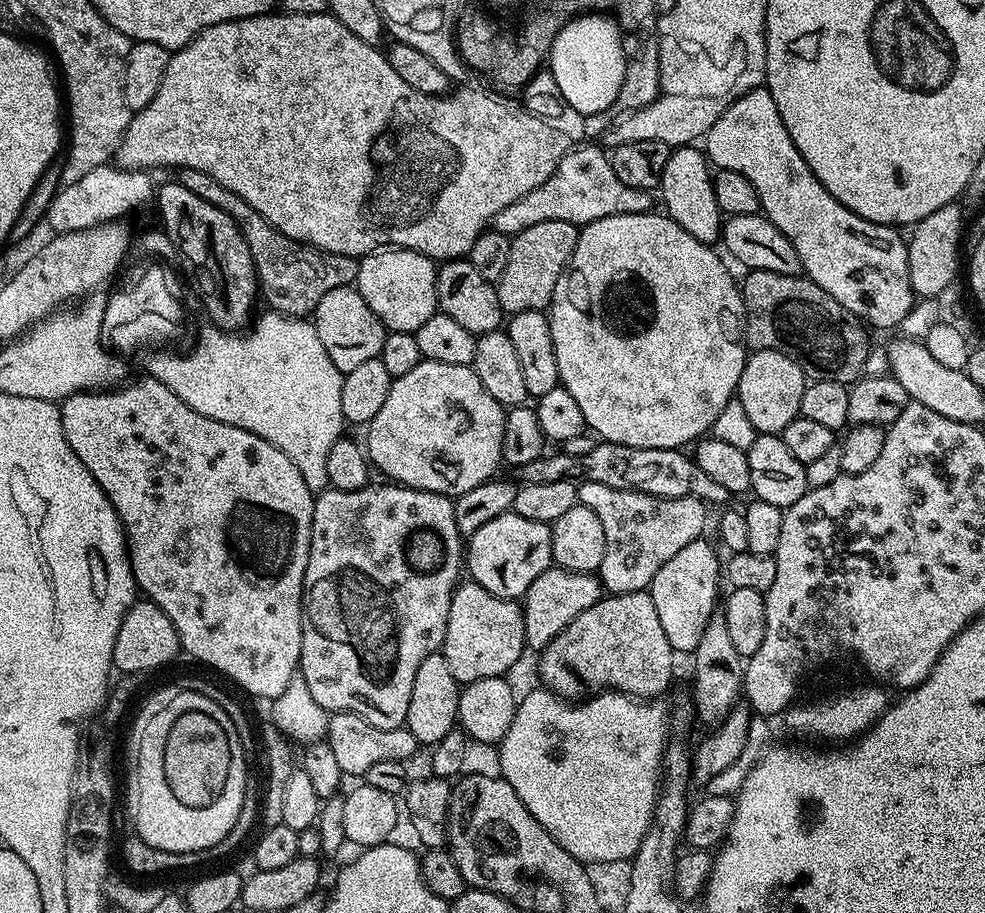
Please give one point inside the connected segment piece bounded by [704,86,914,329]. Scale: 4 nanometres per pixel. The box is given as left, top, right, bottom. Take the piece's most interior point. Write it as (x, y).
(864, 266)

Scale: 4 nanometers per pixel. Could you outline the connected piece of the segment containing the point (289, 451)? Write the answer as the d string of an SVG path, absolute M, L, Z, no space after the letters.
M271 310L265 311L265 313L265 316L257 315L254 326L241 332L207 326L208 328L201 330L200 341L193 346L192 353L189 356L179 356L176 352L160 352L164 350L153 351L151 353L153 356L148 360L147 371L158 382L170 386L170 390L174 390L174 394L178 394L178 398L182 398L182 402L186 402L186 406L198 410L198 414L206 414L206 418L214 418L218 422L226 422L230 426L238 426L242 430L250 430L250 434L258 434L258 438L266 438L266 442L278 446L278 450L282 450L286 454L286 458L290 458L290 462L294 462L294 466L298 466L308 489L313 494L319 494L329 487L326 458L330 458L330 446L334 446L334 442L341 440L343 432L340 431L346 428L346 421L342 414L344 373L338 370L338 366L334 366L334 362L330 362L330 354L326 354L326 346L322 346L322 338L318 338L318 330L311 319L299 316L283 316L281 312Z

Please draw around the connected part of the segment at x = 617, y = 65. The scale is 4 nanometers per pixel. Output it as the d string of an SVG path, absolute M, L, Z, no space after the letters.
M588 12L573 17L560 28L549 52L548 70L551 72L564 99L573 112L590 118L616 104L625 82L627 56L624 34L615 20Z

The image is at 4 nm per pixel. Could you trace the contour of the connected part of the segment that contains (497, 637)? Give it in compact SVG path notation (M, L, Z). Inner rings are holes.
M475 582L457 583L452 592L450 614L446 618L446 634L442 651L450 662L450 674L463 686L478 678L504 676L526 652L528 628L524 624L524 609L516 600L490 594Z

